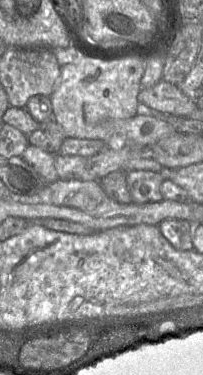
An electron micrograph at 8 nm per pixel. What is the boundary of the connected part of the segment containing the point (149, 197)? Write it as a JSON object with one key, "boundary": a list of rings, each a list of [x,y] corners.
{"boundary":[[[134,170],[126,172],[126,183],[132,202],[143,204],[162,200],[160,187],[164,179],[165,174],[154,171]]]}

